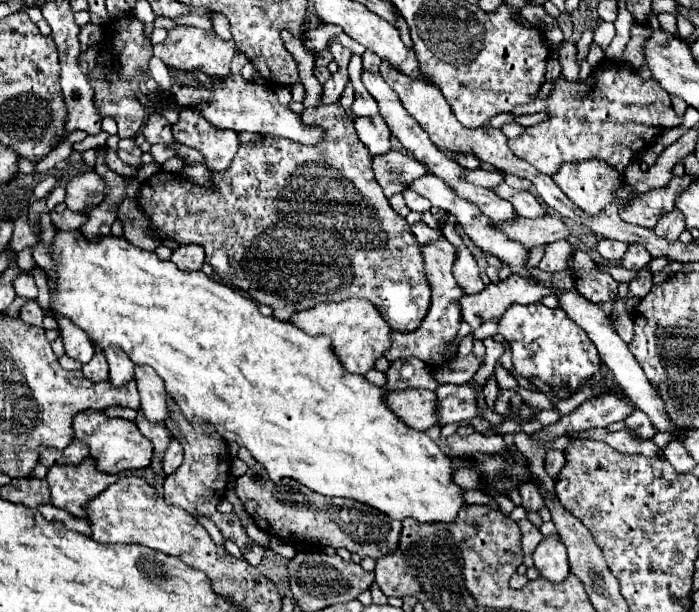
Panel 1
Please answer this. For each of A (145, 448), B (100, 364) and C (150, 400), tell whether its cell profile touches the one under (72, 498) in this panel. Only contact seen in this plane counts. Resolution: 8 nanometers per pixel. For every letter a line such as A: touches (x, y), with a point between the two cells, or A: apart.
A: touches (100, 469)
B: apart
C: apart

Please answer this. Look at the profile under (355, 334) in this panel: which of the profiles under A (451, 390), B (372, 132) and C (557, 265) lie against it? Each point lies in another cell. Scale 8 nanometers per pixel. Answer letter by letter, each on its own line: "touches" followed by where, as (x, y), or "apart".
A: apart
B: apart
C: apart

